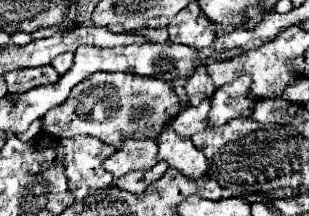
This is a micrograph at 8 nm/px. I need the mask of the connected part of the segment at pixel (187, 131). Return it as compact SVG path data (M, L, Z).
M203 100L199 106L191 106L189 110L181 112L175 120L173 120L173 130L177 130L177 134L181 134L183 138L191 138L197 132L203 132L207 128L205 118L209 114L209 100Z

